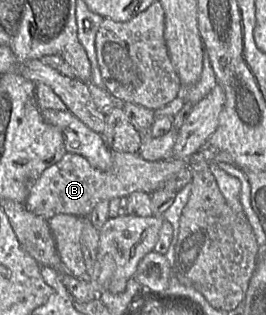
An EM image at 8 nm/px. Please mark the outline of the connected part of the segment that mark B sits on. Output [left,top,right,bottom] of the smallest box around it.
[24,151,185,220]

